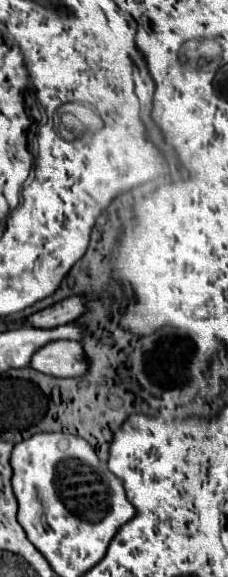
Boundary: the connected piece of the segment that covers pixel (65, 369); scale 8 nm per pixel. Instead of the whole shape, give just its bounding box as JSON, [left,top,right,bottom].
[31,341,89,377]

